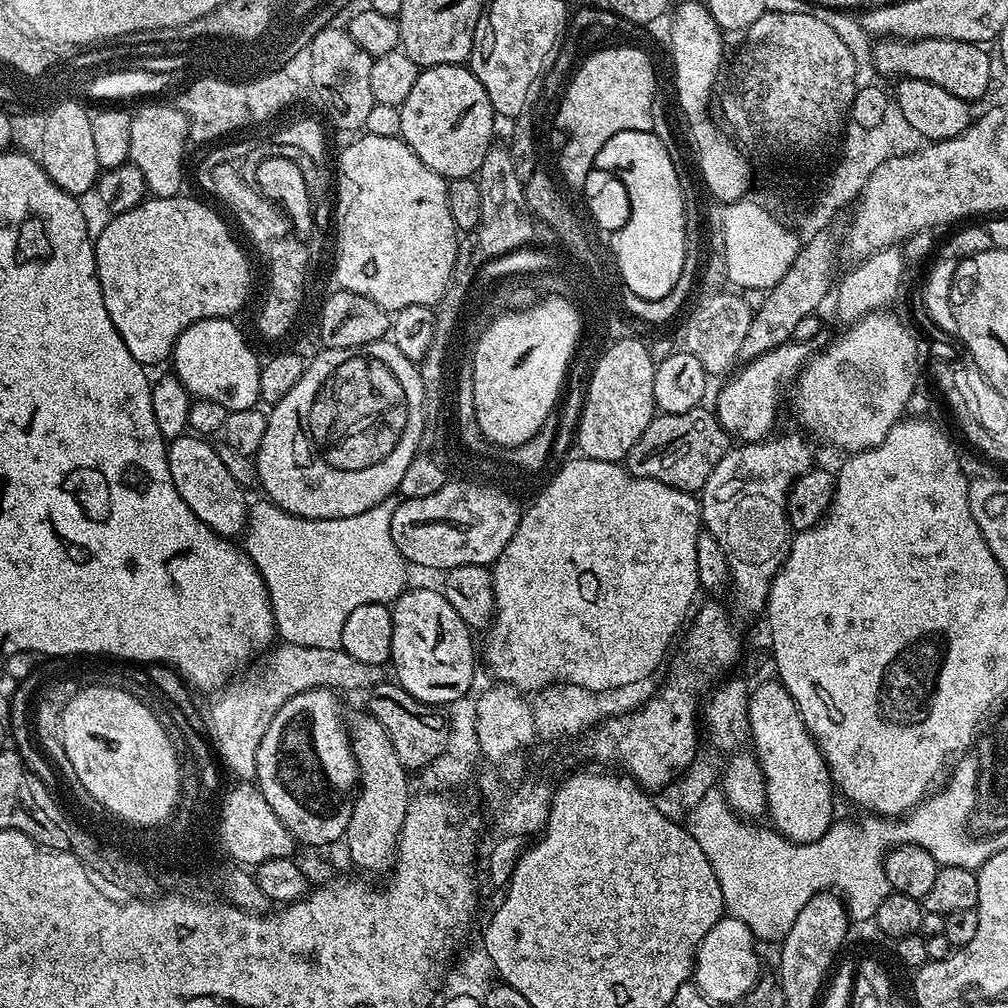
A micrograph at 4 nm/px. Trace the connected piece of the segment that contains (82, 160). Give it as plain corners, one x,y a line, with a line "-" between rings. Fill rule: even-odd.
72,100
58,105
44,120
44,129
40,132
38,159
48,177
70,195
79,198
84,192
95,189
102,169
98,162
98,154
94,151
89,109
84,109

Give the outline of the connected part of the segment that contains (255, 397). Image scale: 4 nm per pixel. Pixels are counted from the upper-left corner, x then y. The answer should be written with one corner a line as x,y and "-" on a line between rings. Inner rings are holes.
232,318
194,322
182,330
170,357
171,371
193,397
222,402
229,412
255,408
260,400
258,378
262,360
252,353
236,322

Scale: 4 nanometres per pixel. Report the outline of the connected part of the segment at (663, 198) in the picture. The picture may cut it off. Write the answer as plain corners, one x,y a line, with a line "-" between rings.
649,131
621,132
602,153
605,167
613,168
614,174
619,174
630,189
630,222
615,243
621,253
620,269
628,276
628,284
647,296
664,295
666,288
676,279
678,258
683,249
683,239
679,234
679,223
685,217
682,176
676,173
676,164
668,151
669,145
657,140
655,134

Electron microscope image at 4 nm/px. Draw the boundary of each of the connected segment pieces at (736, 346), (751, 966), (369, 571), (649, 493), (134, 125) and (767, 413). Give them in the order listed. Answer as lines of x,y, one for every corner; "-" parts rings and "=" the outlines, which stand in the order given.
716,292
713,296
706,297
689,314
688,321
684,324
683,351
694,354
694,358
702,362
702,370
710,374
728,374
733,371
734,365
740,360
742,342
746,342
746,333
750,330
753,305
748,305
742,297
735,296
740,294
732,292
=
725,914
718,922
714,922
714,926
710,926
710,930
696,948
694,983
701,988
702,994
714,998
714,1002
726,1002
729,1006
735,1005
735,1000
743,1001
761,979
760,956
756,953
756,946
758,946
758,940
752,935
746,923
739,921
738,918
=
260,498
257,504
249,503
242,547
254,562
258,574
262,574
276,619
276,630
283,643
318,646
322,650
339,648
342,626
346,626
346,618
350,618
351,612
367,604
391,605
409,587
410,565
398,546
394,546
394,538
390,534
390,518
396,506
397,501
389,498
350,518
307,520
282,510
267,498
=
587,458
575,459
569,464
562,465
557,470
556,477
533,498
532,505
521,511
518,526
510,542
506,542
506,550
490,568
494,582
496,614
486,632
488,641
484,644
484,652
482,648
482,660
483,663
484,660
488,663
489,670
496,675
495,679
499,683
508,684
525,694
536,694
559,684
584,685
586,690
590,691
606,690
609,685
637,682
640,676
652,676
656,672
655,668
663,662
664,655
668,652
668,643
672,639
673,641
677,639
682,625
689,619
697,603
698,583
695,561
699,536
699,499
692,499
689,493
677,492
657,480
631,476
627,467
619,463
611,464
=
148,104
135,109
130,122
130,160
142,170
146,186
153,197
174,196
181,191
180,175
184,172
184,144
189,143
188,120
179,107
=
788,341
740,366
744,368
737,367
725,379
729,380
721,386
720,393
716,396
714,411
718,422
728,431
733,441
760,442
771,433
769,431
778,412
781,392
795,381
801,369
811,359
810,348
811,345
807,341

